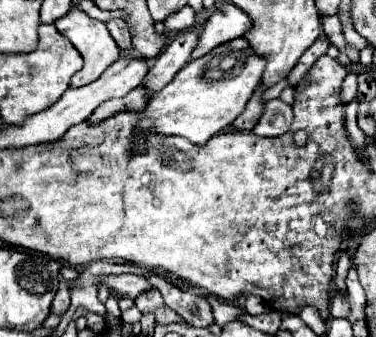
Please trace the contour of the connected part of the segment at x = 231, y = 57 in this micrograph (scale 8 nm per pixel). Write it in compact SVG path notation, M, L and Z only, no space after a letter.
M244 37L212 49L204 57L190 61L164 89L150 97L136 129L160 135L180 135L194 145L204 145L212 135L220 133L224 127L230 127L232 121L244 111L248 99L260 85L266 61L268 59L264 55L250 49Z

